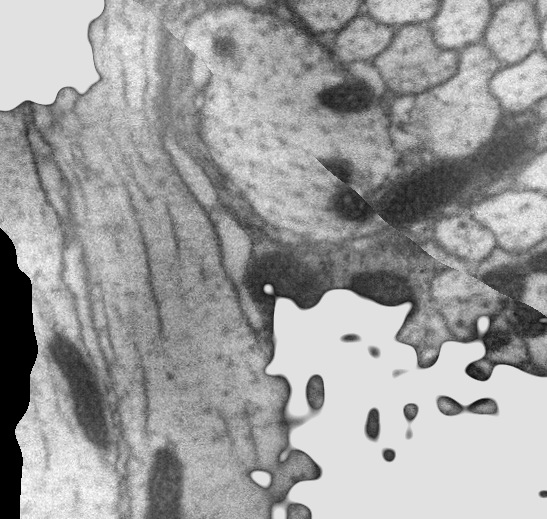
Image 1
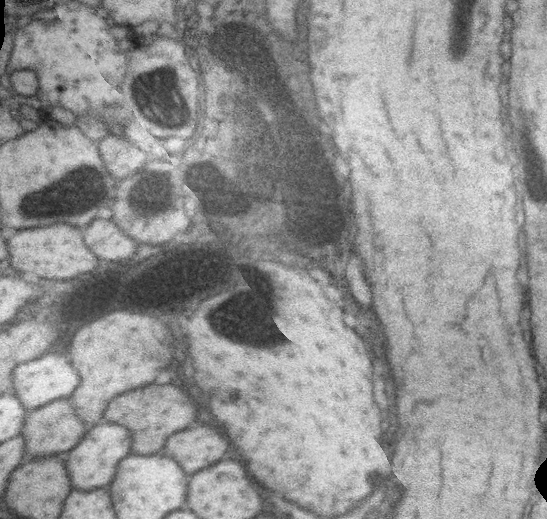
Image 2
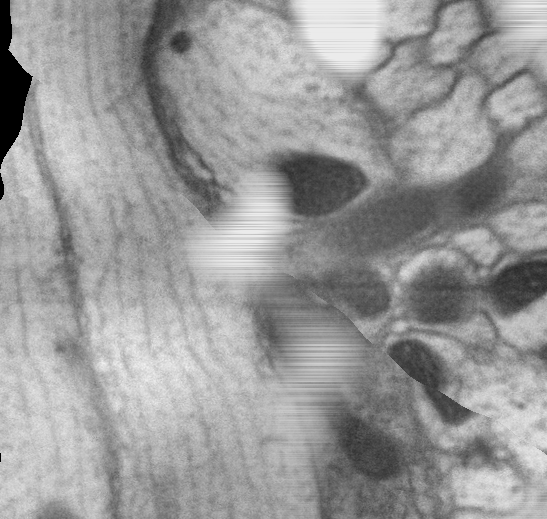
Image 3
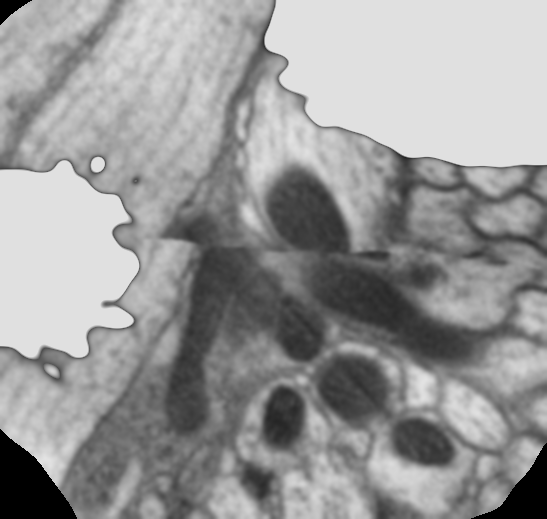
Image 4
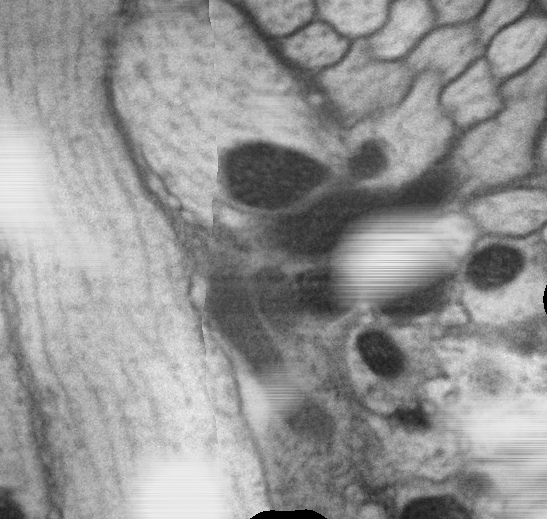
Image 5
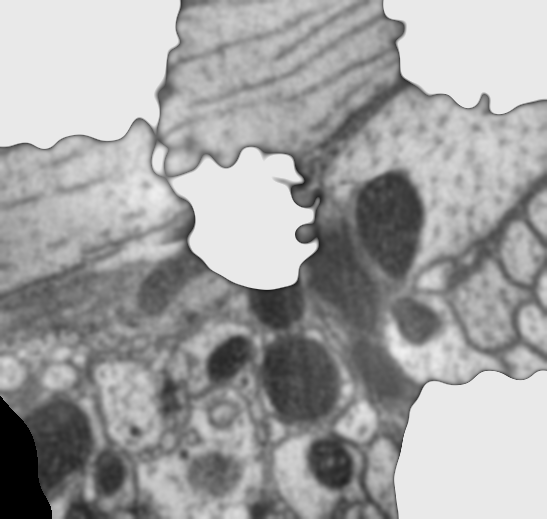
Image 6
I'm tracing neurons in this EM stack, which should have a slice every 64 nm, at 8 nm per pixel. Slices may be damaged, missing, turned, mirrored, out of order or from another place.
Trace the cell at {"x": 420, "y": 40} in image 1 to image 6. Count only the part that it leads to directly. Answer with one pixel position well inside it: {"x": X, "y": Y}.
{"x": 485, "y": 301}

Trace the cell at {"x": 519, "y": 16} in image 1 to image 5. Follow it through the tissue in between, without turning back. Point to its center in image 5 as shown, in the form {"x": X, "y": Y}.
{"x": 448, "y": 50}

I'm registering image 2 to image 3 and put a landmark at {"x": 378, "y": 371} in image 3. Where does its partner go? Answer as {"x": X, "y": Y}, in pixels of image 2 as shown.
{"x": 233, "y": 129}

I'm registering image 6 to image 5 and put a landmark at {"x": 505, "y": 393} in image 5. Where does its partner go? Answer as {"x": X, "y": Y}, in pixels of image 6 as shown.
{"x": 205, "y": 490}

